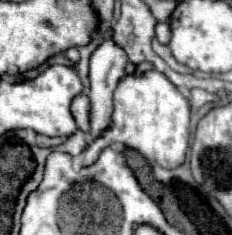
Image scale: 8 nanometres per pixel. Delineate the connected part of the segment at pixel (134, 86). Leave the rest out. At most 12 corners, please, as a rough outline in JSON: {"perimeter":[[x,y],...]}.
{"perimeter":[[157,70],[125,76],[113,124],[75,168],[123,142],[177,168],[189,146],[189,100]]}

